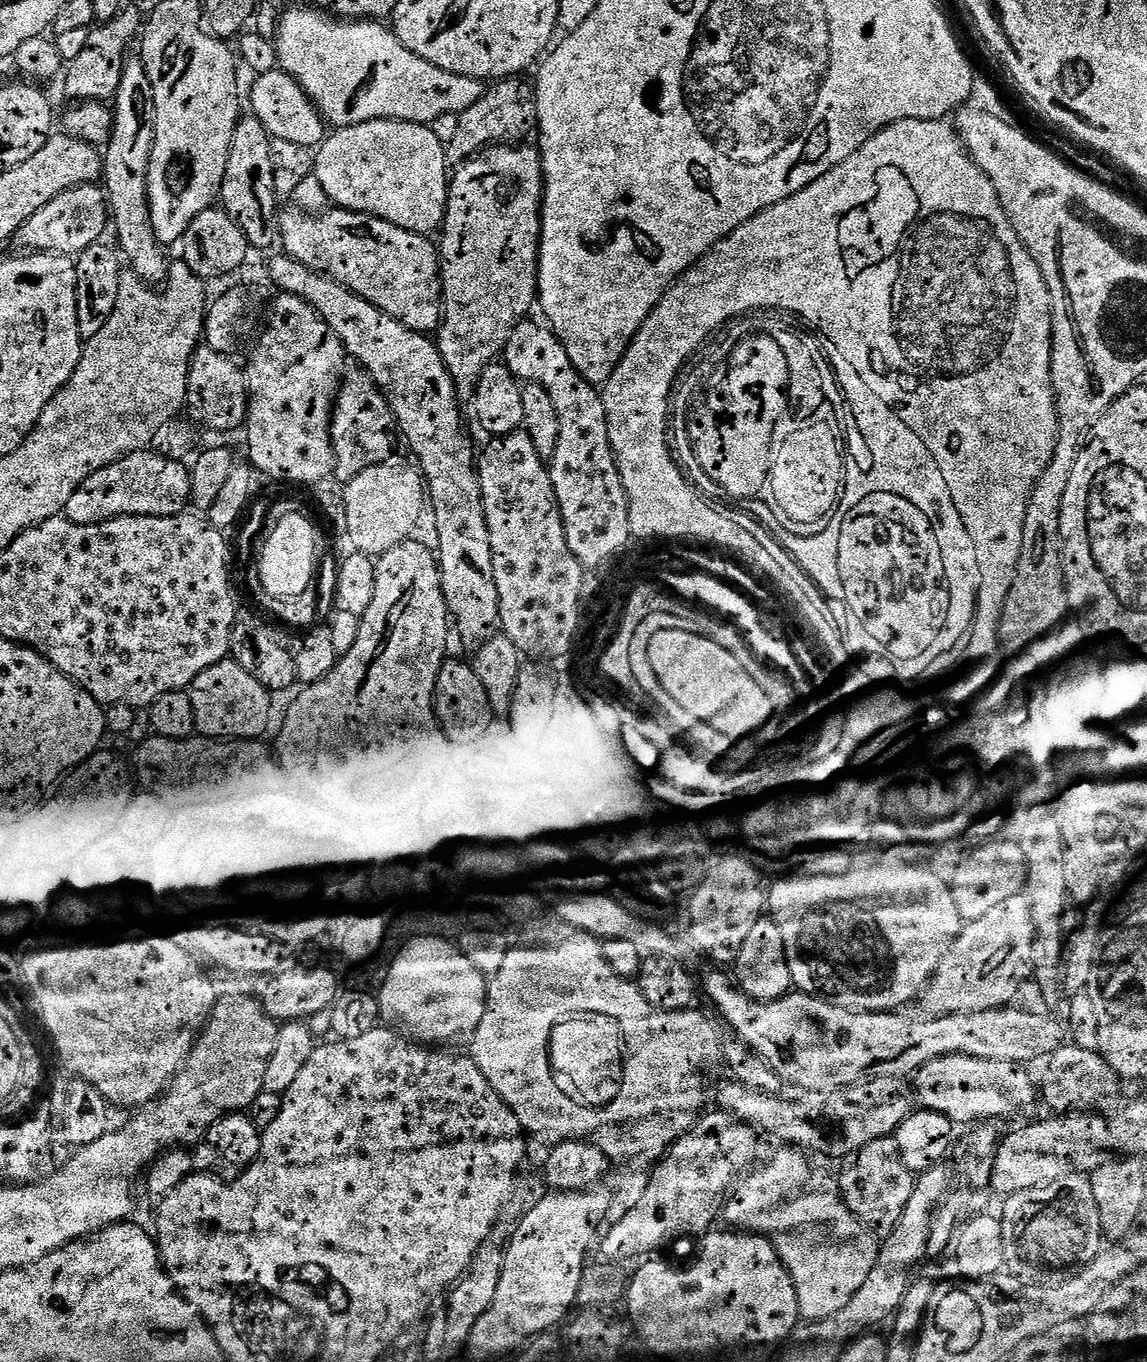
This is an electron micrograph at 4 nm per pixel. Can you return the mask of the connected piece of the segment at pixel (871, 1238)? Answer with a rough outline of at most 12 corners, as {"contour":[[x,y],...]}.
{"contour":[[835,1191],[762,1220],[808,1322],[838,1314],[880,1253]]}

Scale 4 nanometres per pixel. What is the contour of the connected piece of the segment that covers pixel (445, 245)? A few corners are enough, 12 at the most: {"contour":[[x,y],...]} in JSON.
{"contour":[[484,146],[448,181],[440,356],[461,393],[537,303],[546,170]]}

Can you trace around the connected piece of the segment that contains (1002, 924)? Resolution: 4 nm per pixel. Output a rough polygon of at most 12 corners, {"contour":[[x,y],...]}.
{"contour":[[1023,899],[965,923],[920,1003],[931,1017],[1009,1007],[1033,975]]}

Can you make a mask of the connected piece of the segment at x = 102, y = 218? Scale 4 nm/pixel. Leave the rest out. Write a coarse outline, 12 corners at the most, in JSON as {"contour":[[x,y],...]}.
{"contour":[[99,183],[58,194],[22,229],[32,250],[79,257],[110,228]]}

